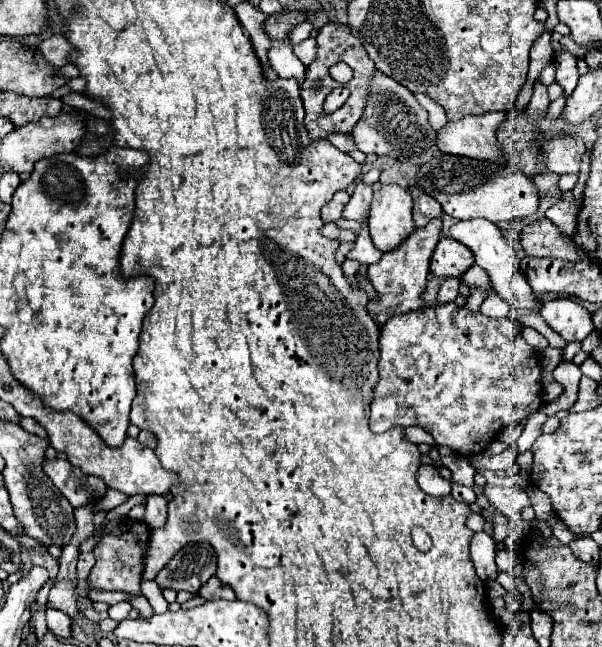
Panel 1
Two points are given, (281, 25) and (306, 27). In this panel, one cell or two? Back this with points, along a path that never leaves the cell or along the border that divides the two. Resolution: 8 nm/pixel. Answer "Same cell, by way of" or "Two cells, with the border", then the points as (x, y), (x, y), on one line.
Two cells, with the border (288, 39), (289, 34), (292, 32), (292, 29), (297, 24), (300, 24), (301, 22), (305, 21)

